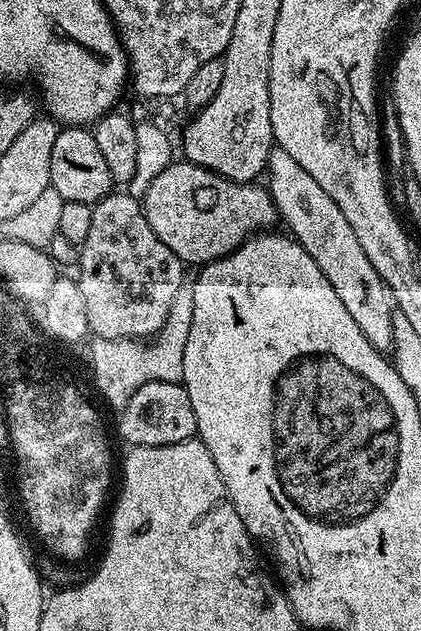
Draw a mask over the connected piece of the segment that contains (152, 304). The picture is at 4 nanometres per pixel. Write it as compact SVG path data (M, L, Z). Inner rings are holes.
M109 193L92 206L93 221L89 224L89 237L81 244L77 255L77 282L81 298L85 300L85 317L89 317L89 332L97 339L150 340L165 325L169 313L176 306L179 286L183 283L185 264L178 259L149 229L143 213L143 204L133 196Z

